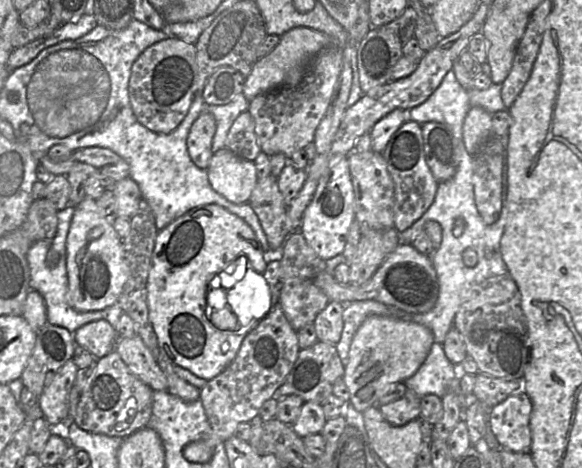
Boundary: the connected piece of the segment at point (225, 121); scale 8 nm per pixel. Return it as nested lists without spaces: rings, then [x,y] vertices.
[[[242,93],[226,105],[205,106],[204,112],[213,114],[217,123],[212,142],[213,153],[225,148],[225,141],[233,122],[241,113],[247,111],[248,107],[249,102]]]

